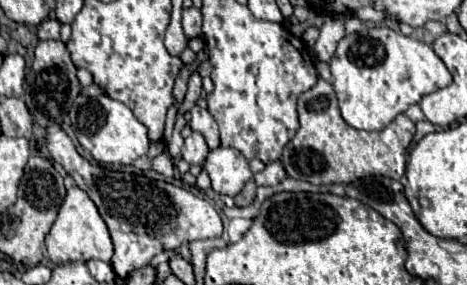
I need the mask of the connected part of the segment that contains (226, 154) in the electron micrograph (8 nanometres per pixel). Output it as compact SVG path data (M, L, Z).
M216 148L206 158L206 170L212 180L212 190L218 194L236 196L252 178L248 160L236 148Z

